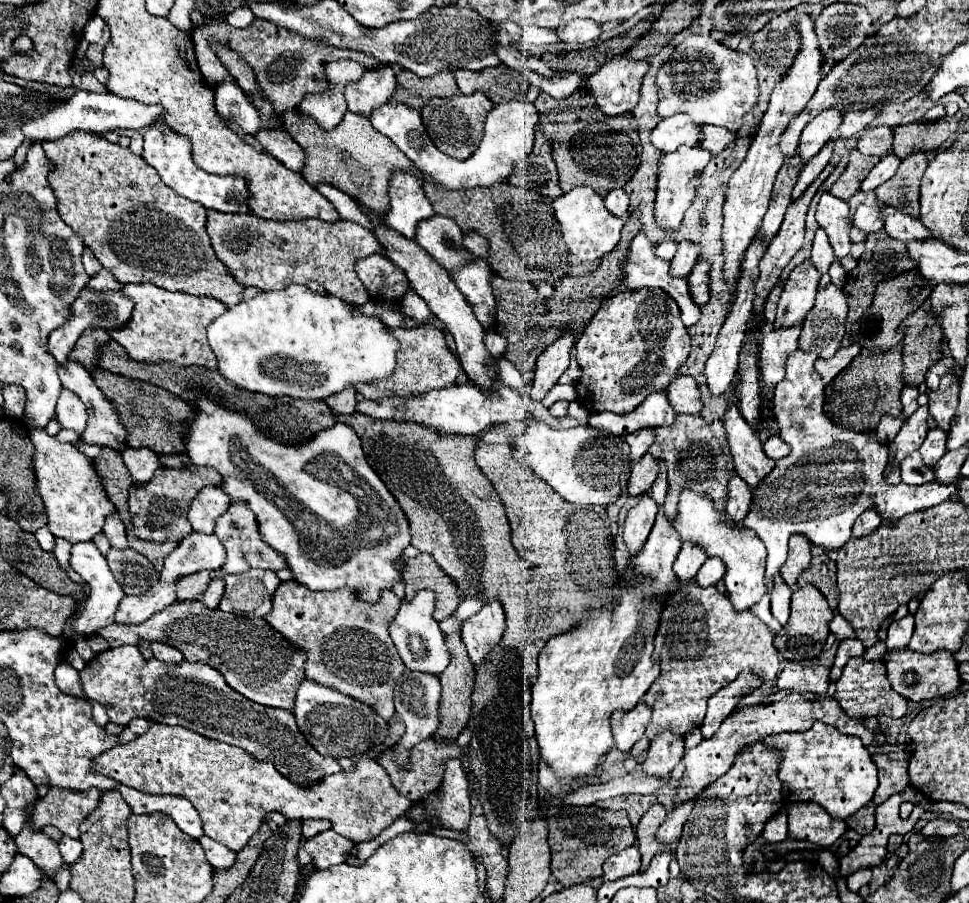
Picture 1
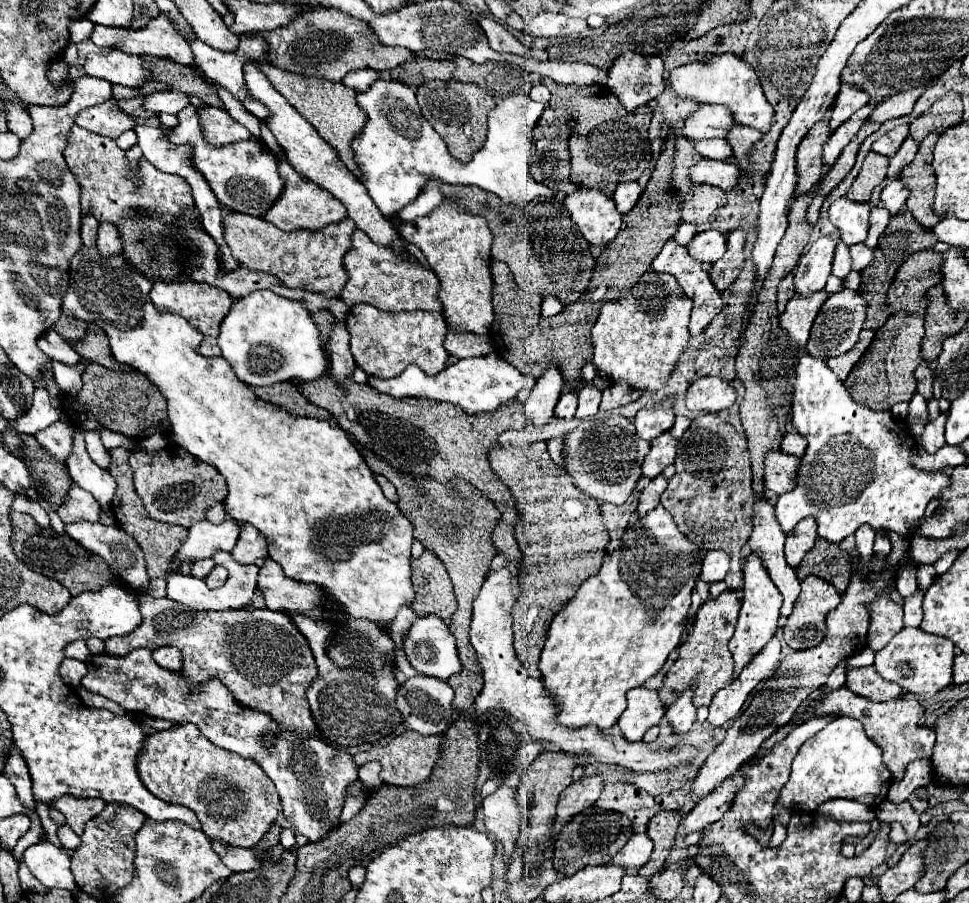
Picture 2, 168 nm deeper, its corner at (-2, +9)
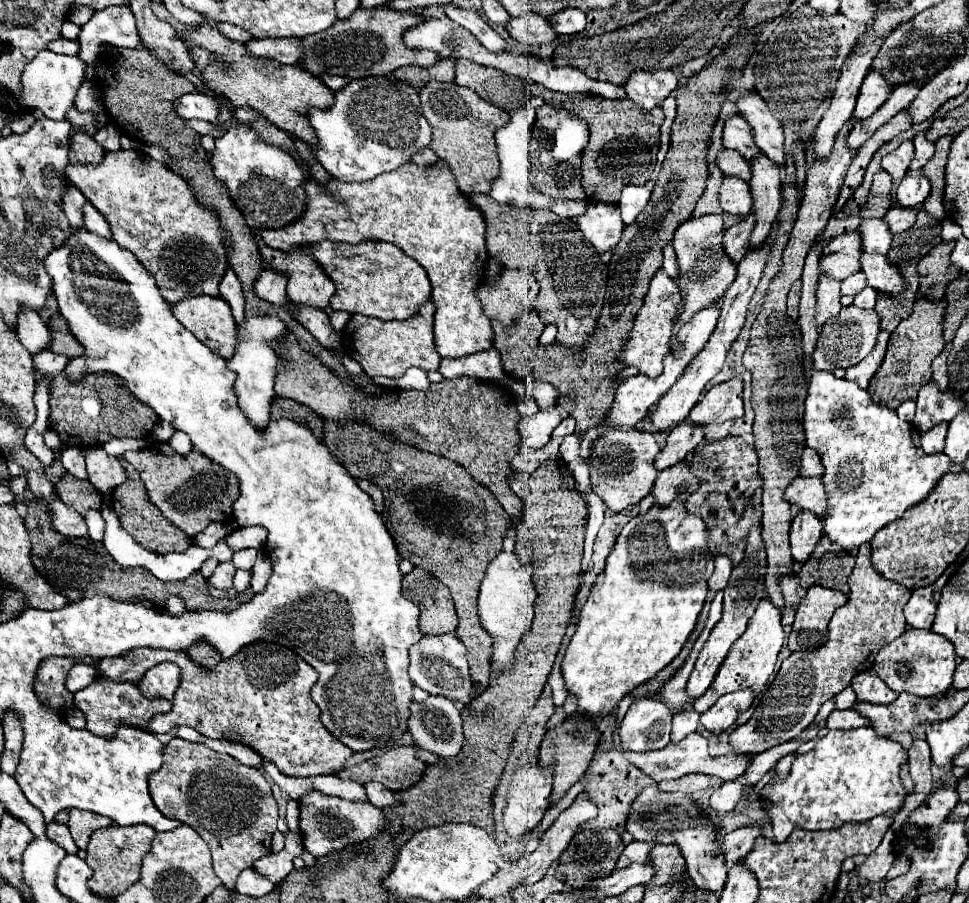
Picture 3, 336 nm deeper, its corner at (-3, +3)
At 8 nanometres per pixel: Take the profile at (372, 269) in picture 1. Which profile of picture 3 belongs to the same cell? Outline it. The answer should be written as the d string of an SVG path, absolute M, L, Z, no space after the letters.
M324 240L310 250L336 284L336 294L330 300L334 310L346 310L350 314L360 312L382 320L408 320L432 296L426 270L394 244L374 240L360 244Z

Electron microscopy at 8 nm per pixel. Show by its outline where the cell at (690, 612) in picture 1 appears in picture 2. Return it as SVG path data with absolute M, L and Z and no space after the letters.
M725 590L719 598L709 598L701 608L697 618L693 620L693 626L687 634L687 642L681 644L677 660L671 664L663 688L659 690L659 698L665 706L671 706L679 694L697 678L697 688L695 688L695 706L709 706L711 698L715 692L719 692L723 686L733 682L733 658L727 648L729 638L733 636L737 616L739 616L739 600L733 590Z

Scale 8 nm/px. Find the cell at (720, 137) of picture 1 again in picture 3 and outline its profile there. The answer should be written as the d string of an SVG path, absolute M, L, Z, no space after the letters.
M758 152L750 160L750 192L752 192L752 214L756 218L754 230L748 240L748 250L758 250L770 230L772 222L776 220L776 212L780 206L780 176L778 176L778 164L772 162L764 152Z

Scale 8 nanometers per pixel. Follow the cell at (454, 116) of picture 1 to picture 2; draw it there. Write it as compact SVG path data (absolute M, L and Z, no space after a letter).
M431 80L417 88L417 102L423 116L431 122L435 132L445 140L449 154L459 162L469 162L477 150L481 150L487 136L487 114L495 108L495 100L479 86L463 84L457 80Z

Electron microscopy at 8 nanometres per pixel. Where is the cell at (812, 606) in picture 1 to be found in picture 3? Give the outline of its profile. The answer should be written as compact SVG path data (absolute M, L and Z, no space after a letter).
M810 586L796 608L796 620L788 636L792 652L808 652L820 648L828 640L828 622L836 608L844 606L846 594L822 586Z

